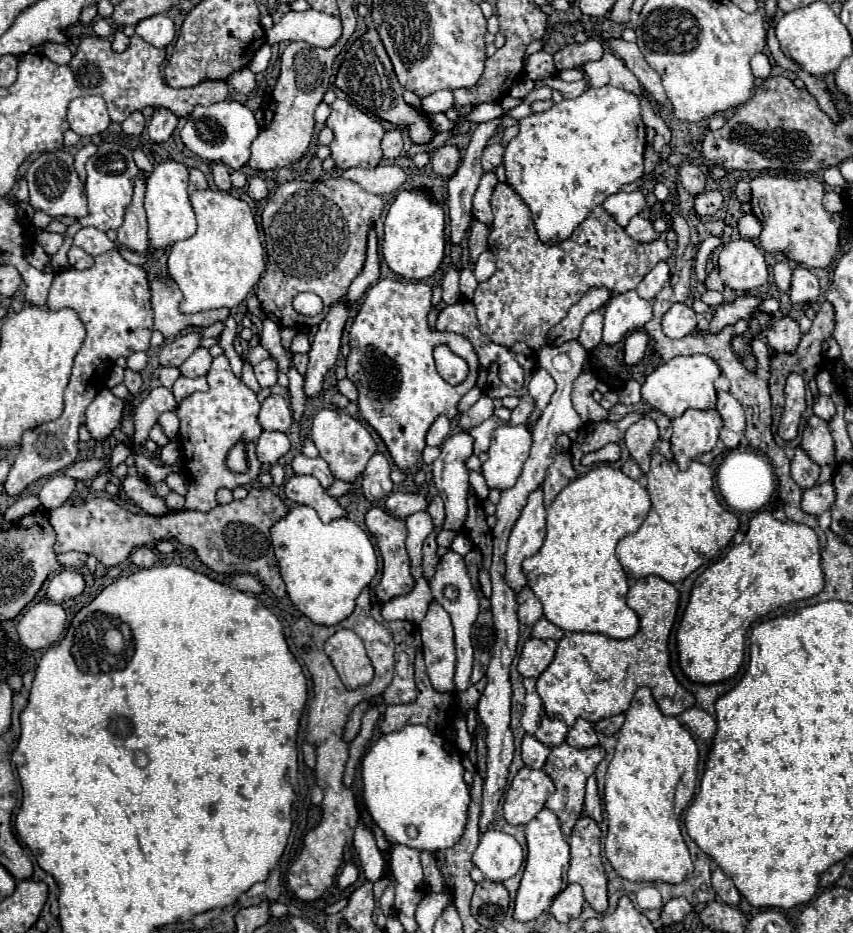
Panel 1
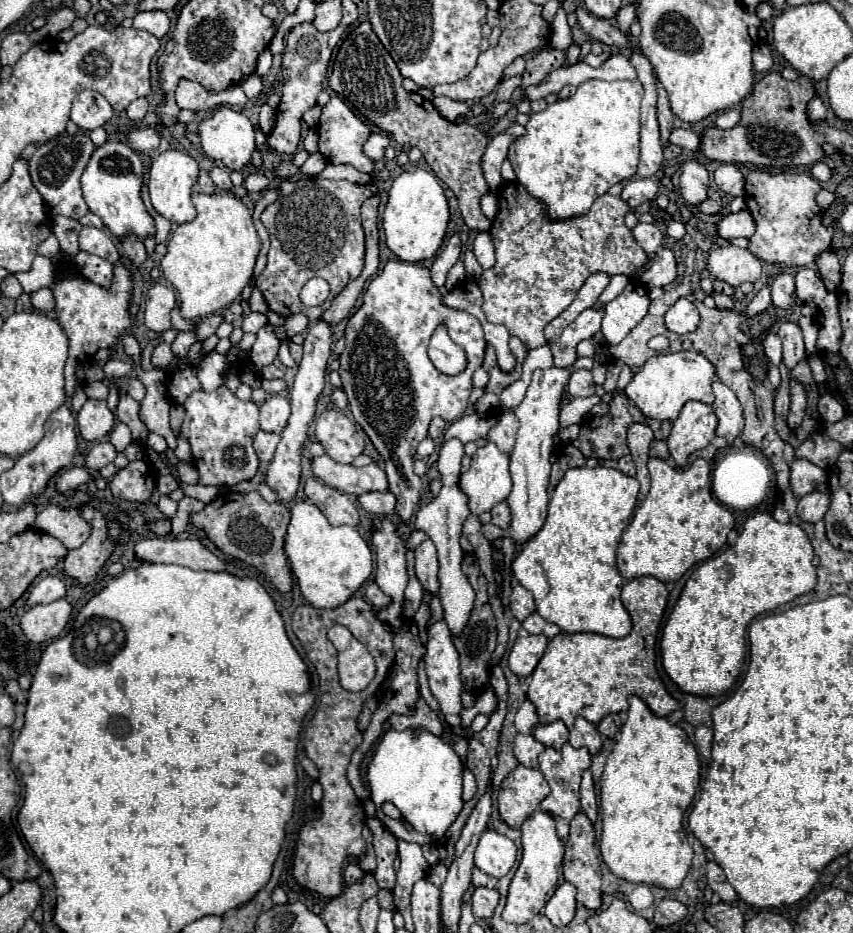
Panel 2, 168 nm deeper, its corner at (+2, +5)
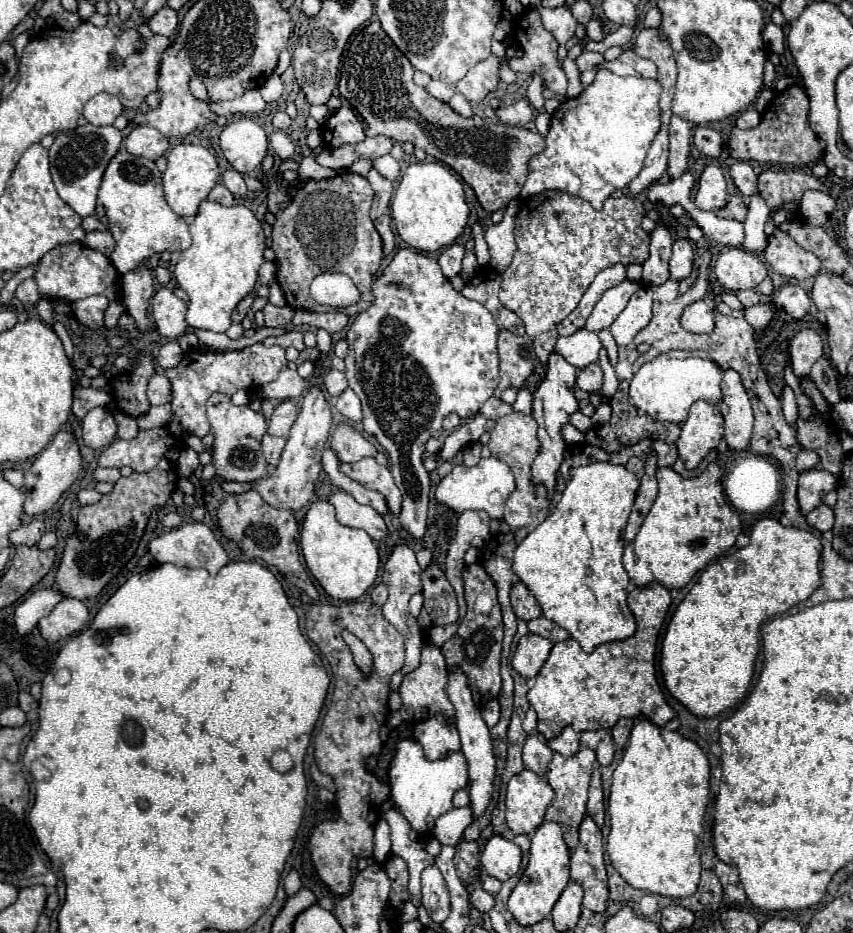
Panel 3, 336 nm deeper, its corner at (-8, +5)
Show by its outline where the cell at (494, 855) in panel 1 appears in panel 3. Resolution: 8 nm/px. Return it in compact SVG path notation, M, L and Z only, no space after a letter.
M493 835L487 841L485 851L481 853L481 865L491 877L499 881L507 881L521 867L521 849L513 841L501 835Z

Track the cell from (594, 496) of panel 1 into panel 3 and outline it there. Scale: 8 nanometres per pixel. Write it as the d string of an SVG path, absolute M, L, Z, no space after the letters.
M591 463L585 467L573 467L571 481L567 483L555 509L515 549L513 557L515 575L535 595L543 615L559 623L563 629L567 629L571 637L577 639L585 651L593 651L601 643L629 639L637 629L635 617L627 605L629 575L621 565L625 547L623 527L627 527L627 519L631 515L637 489L639 479L623 465Z

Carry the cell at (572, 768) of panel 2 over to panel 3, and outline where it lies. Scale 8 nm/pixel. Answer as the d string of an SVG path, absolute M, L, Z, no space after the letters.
M581 747L571 757L563 757L563 755L555 753L551 763L549 763L549 767L547 767L547 781L555 789L555 799L547 807L545 819L547 821L555 821L555 823L559 823L563 827L565 843L569 845L569 849L577 847L577 841L579 841L577 829L579 829L579 823L583 821L583 817L587 813L587 789L589 789L593 763L595 763L595 751L591 751L587 747Z

